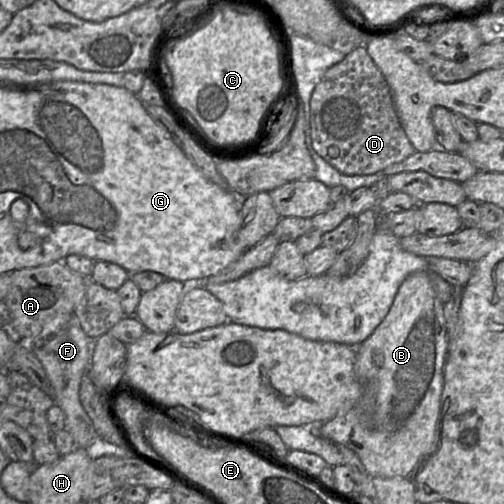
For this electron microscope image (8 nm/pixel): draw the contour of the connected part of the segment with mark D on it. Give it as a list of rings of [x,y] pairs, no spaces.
[[[365,46],[356,47],[325,72],[310,99],[310,124],[314,150],[345,175],[380,174],[388,166],[403,161],[416,151],[400,124],[391,90]]]

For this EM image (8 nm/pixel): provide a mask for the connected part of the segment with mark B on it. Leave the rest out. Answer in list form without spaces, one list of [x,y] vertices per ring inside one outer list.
[[[427,270],[409,275],[400,285],[384,320],[356,347],[355,375],[364,389],[358,403],[345,413],[315,427],[322,438],[353,450],[372,478],[410,478],[427,457],[434,442],[449,338],[443,303],[435,291],[431,273]]]

